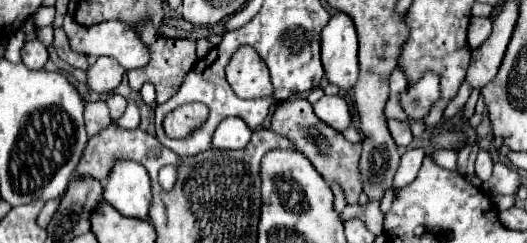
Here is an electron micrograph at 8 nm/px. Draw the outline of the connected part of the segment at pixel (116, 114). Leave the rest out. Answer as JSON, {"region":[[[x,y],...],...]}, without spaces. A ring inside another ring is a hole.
{"region":[[[110,94],[108,96],[108,100],[106,100],[106,104],[108,104],[108,108],[110,108],[110,114],[112,114],[112,118],[114,120],[118,120],[122,114],[124,114],[124,110],[126,110],[126,100],[120,96],[120,94]]]}

